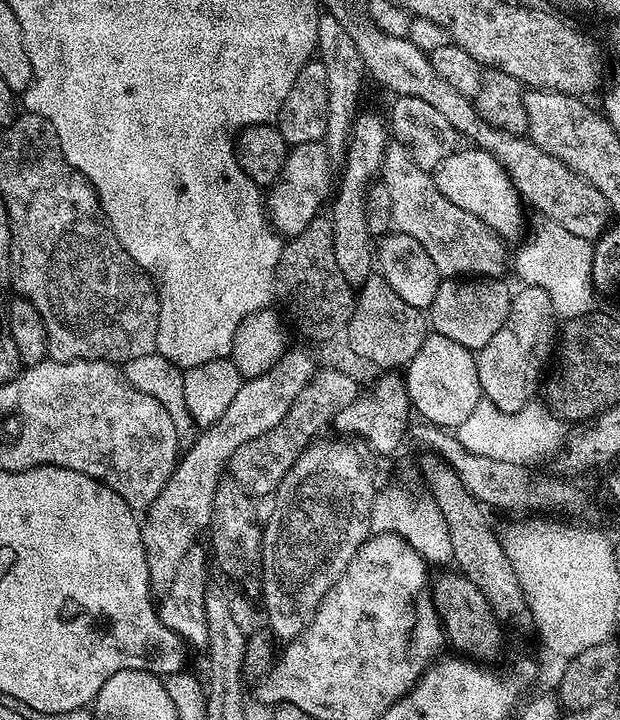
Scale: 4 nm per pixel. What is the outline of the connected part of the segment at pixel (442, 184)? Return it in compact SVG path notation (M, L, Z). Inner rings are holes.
M475 146L464 147L468 148L453 150L435 169L438 190L446 198L450 198L454 206L462 206L466 214L474 214L474 218L490 226L490 230L497 232L505 241L511 242L517 238L518 231L524 226L523 210L525 211L513 177L491 152L485 152L483 148Z

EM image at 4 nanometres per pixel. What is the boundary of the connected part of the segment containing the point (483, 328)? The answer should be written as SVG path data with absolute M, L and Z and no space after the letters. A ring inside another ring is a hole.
M500 278L441 279L430 309L431 331L473 350L485 348L490 338L502 330L502 322L506 322L506 314L510 310L514 292L504 282Z

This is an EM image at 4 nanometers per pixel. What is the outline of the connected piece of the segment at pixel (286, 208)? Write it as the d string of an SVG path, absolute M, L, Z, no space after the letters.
M323 143L298 144L289 151L280 177L266 192L266 215L281 237L291 238L302 234L317 219L316 211L324 199L329 199L328 183L332 168L328 165L328 152Z

